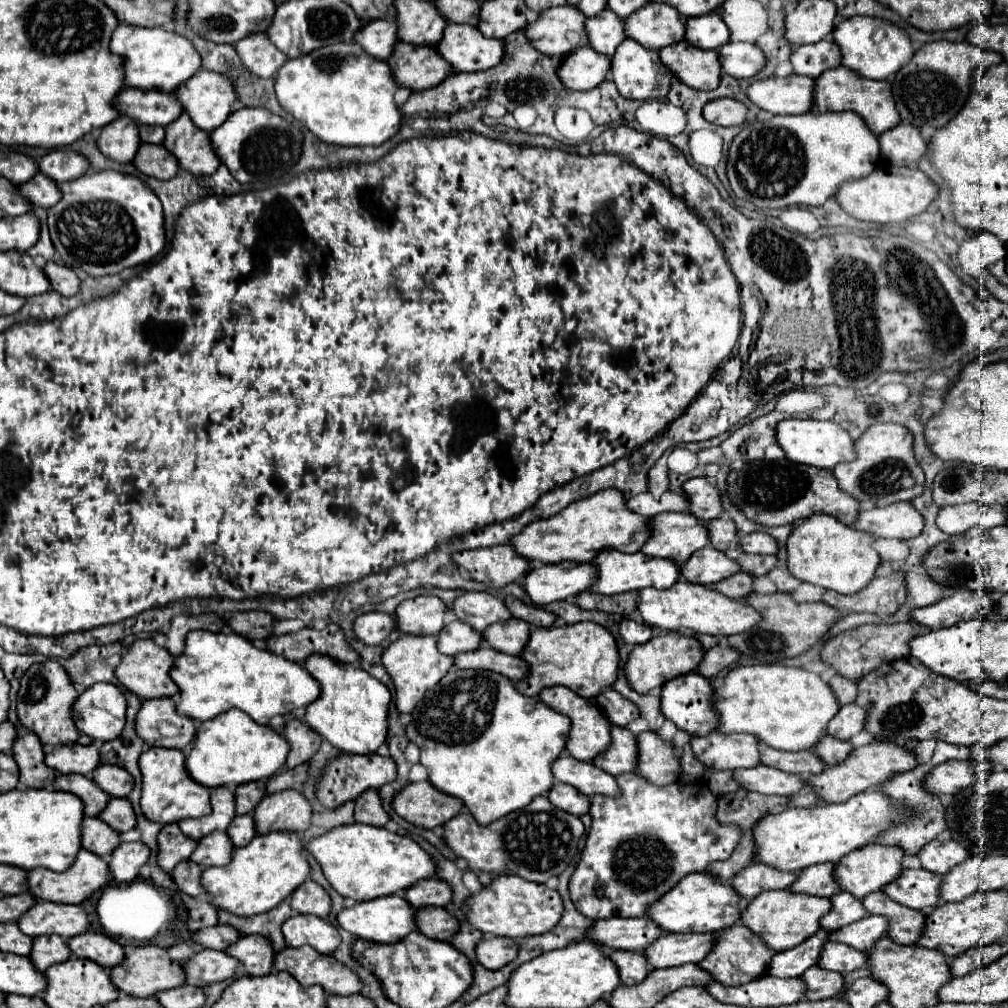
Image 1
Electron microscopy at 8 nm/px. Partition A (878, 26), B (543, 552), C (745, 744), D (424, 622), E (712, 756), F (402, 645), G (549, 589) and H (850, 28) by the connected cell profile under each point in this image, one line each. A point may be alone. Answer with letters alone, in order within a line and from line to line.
A H
B
C E
D
F
G

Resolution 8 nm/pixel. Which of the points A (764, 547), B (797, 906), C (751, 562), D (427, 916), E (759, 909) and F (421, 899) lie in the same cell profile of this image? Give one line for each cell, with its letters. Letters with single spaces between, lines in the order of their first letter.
A
B E
C
D
F

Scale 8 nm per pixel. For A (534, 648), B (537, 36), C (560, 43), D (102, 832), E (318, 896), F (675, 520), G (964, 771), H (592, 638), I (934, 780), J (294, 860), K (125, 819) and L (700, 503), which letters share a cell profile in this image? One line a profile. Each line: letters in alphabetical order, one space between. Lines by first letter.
A H
B C
D
E
F
G I
J
K
L

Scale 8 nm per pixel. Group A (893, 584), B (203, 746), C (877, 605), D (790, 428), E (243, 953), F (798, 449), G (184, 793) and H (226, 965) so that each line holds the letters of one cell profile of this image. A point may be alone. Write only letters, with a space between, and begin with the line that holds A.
A C
B
D F
E
G
H

